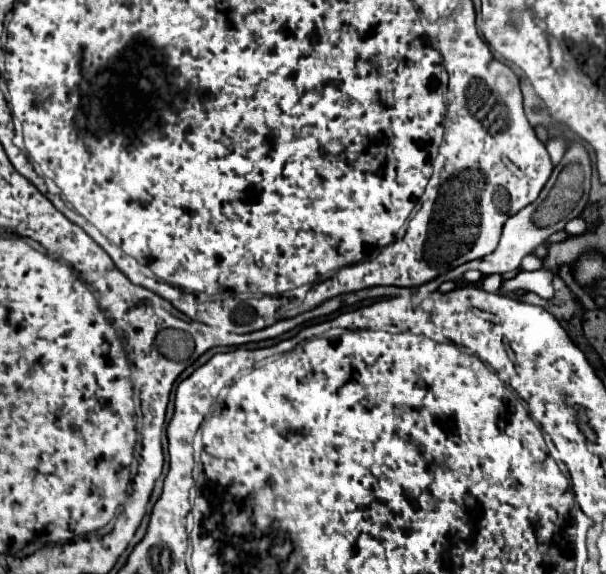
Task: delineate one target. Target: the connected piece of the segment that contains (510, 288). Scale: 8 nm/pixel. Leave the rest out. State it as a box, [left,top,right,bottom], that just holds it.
[499,269,553,299]

